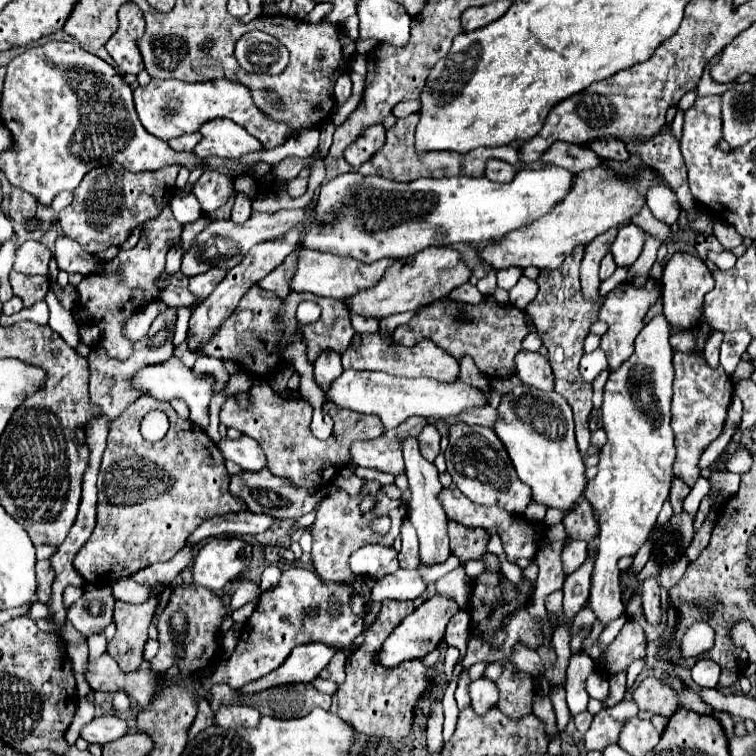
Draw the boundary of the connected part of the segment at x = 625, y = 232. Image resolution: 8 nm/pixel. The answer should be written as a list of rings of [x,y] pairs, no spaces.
[[[635,223],[625,225],[625,227],[617,233],[617,237],[615,237],[613,245],[611,245],[611,253],[613,253],[613,257],[615,257],[615,263],[617,263],[617,265],[631,267],[631,265],[639,259],[639,255],[641,255],[641,251],[643,251],[645,237],[647,237],[647,235],[641,231],[641,227],[635,227]]]

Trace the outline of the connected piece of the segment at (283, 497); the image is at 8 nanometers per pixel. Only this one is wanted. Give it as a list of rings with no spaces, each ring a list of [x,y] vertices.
[[[269,469],[241,471],[237,475],[231,475],[229,491],[231,491],[231,495],[237,495],[237,499],[241,499],[249,511],[267,513],[267,515],[273,515],[279,519],[297,519],[297,517],[309,513],[317,505],[321,495],[325,495],[325,489],[321,489],[321,491],[317,491],[317,489],[295,489],[295,485],[289,479],[275,477]]]

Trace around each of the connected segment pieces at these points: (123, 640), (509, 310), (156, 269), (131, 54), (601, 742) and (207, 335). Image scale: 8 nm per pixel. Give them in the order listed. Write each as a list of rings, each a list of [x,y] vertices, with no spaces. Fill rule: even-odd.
[[[151,597],[139,605],[125,601],[115,603],[117,633],[115,639],[107,645],[107,651],[123,671],[135,671],[143,663],[143,649],[149,639],[149,625],[157,605],[157,597]]]
[[[493,295],[485,297],[477,305],[447,303],[447,299],[437,299],[427,307],[419,307],[419,311],[407,325],[397,327],[393,333],[393,341],[405,347],[413,347],[423,339],[431,339],[437,347],[445,349],[455,359],[471,355],[477,367],[487,377],[511,377],[515,375],[513,359],[521,349],[521,341],[529,333],[523,317],[525,313],[521,309],[513,305],[501,305]]]
[[[167,205],[159,217],[143,223],[143,235],[135,249],[121,251],[113,261],[105,263],[101,273],[91,273],[84,277],[76,287],[79,304],[91,315],[91,321],[101,329],[101,347],[107,351],[111,359],[125,361],[133,353],[133,343],[123,335],[123,323],[133,317],[137,307],[157,301],[161,289],[155,281],[165,273],[165,253],[169,251],[171,239],[181,235],[181,223],[175,221],[171,207]],[[103,303],[103,307],[101,307]]]
[[[125,3],[119,9],[119,27],[115,35],[105,43],[105,49],[117,63],[121,73],[141,73],[143,57],[137,47],[137,41],[143,37],[145,31],[145,19],[143,13],[135,3]]]
[[[625,699],[617,703],[615,707],[601,709],[585,733],[585,747],[588,751],[603,751],[607,745],[617,743],[619,731],[623,729],[623,723],[627,719],[633,719],[637,715],[637,705],[631,703],[631,699]]]
[[[291,229],[289,233],[285,233],[283,239],[275,239],[275,241],[263,243],[263,245],[255,245],[237,267],[233,267],[231,271],[227,271],[227,275],[219,283],[219,287],[203,303],[199,303],[197,307],[193,307],[193,311],[191,311],[189,329],[187,329],[187,347],[189,347],[189,351],[197,353],[203,343],[209,343],[213,339],[215,331],[219,331],[221,323],[235,311],[235,307],[239,305],[239,301],[247,293],[247,289],[251,285],[255,285],[259,279],[263,279],[265,275],[269,275],[297,247],[299,239],[301,239],[301,231],[299,229]]]

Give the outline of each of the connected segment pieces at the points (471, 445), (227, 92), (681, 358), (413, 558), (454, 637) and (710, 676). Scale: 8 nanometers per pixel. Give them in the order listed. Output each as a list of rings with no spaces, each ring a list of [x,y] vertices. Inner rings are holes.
[[[455,423],[455,427],[449,427],[449,447],[445,451],[445,461],[449,475],[463,495],[467,495],[473,503],[497,505],[511,515],[521,515],[531,503],[531,489],[517,477],[515,467],[509,463],[503,441],[495,437],[491,427],[467,427],[467,423]]]
[[[151,79],[149,85],[137,87],[133,95],[135,95],[135,109],[139,113],[143,127],[155,137],[163,135],[159,139],[165,141],[171,141],[173,137],[187,135],[187,133],[197,133],[199,127],[203,127],[203,123],[209,123],[211,119],[217,117],[231,119],[237,125],[245,127],[267,149],[275,149],[283,145],[287,141],[287,135],[291,133],[291,127],[287,127],[287,123],[277,123],[269,119],[255,105],[251,91],[247,87],[229,79],[213,79],[203,83],[187,83],[177,79]]]
[[[675,351],[673,355],[673,367],[675,367],[675,381],[673,381],[673,403],[671,403],[671,427],[675,433],[675,449],[677,457],[673,463],[673,475],[683,479],[687,485],[693,485],[699,471],[697,463],[701,453],[707,449],[707,445],[719,437],[727,407],[733,397],[733,381],[725,373],[723,367],[707,367],[707,361],[701,359],[701,355],[687,355],[681,351]]]
[[[405,519],[403,527],[401,527],[401,539],[403,539],[403,547],[399,551],[399,565],[403,569],[415,569],[419,565],[419,537],[409,531],[409,521]]]
[[[460,610],[447,624],[444,640],[447,645],[455,646],[460,650],[461,655],[457,663],[462,661],[467,649],[467,636],[470,627],[470,615],[466,610]]]
[[[699,659],[693,665],[693,681],[701,687],[715,687],[719,683],[719,665],[711,659]]]

